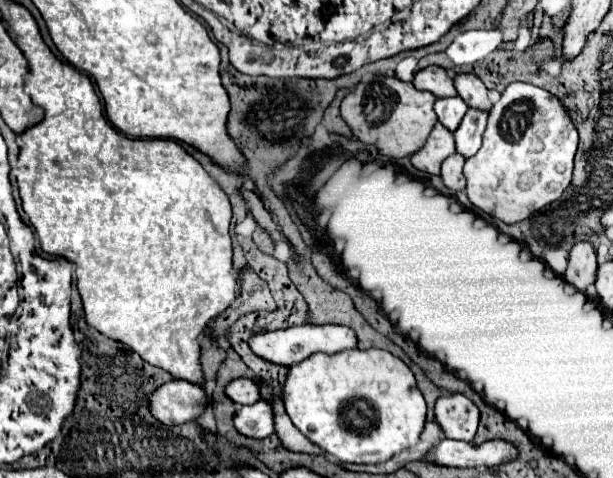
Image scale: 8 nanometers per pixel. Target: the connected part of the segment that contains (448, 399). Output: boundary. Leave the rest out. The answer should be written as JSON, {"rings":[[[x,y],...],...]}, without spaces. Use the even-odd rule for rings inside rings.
{"rings":[[[443,394],[435,404],[435,420],[441,424],[445,438],[471,442],[479,424],[479,408],[463,394]]]}

